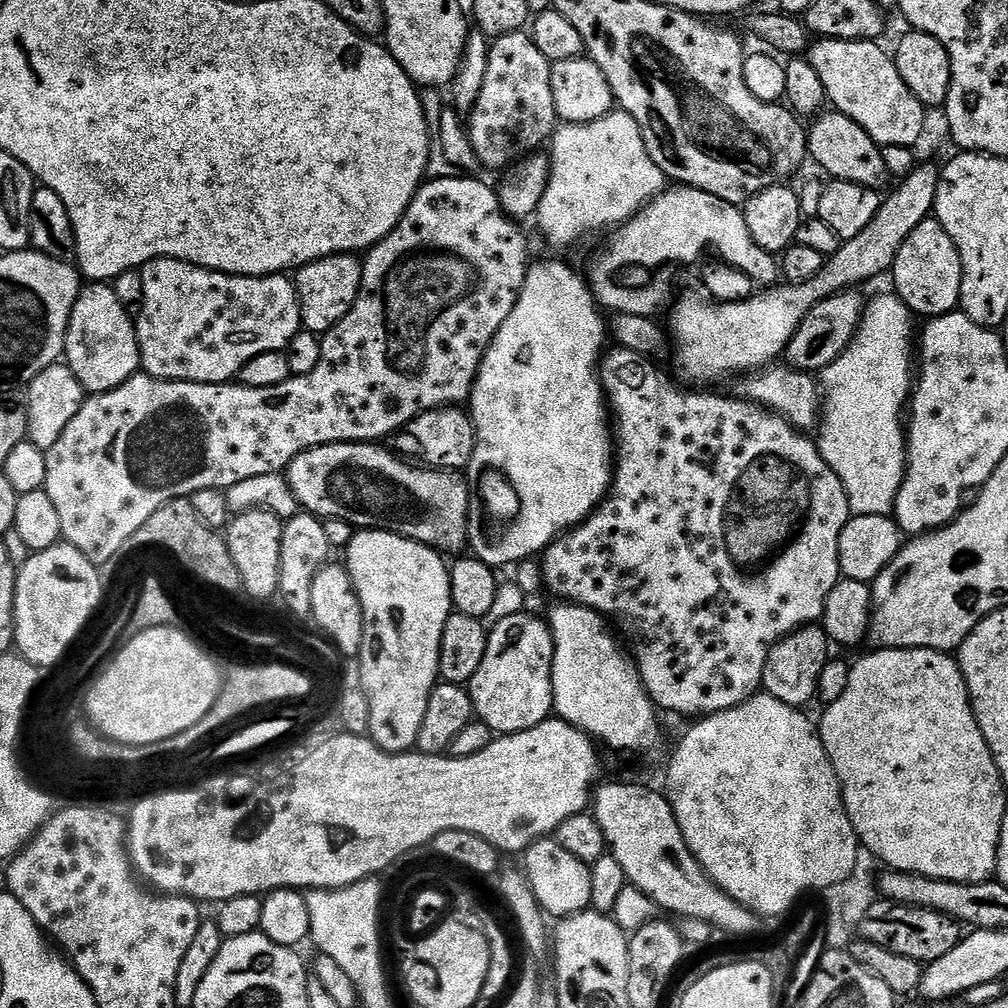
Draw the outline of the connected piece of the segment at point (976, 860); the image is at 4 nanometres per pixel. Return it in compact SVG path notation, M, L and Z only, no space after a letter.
M881 647L880 652L872 652L869 656L861 658L857 664L853 663L847 672L847 680L841 694L833 704L827 705L823 709L824 713L818 720L818 735L820 744L824 748L824 753L828 759L828 766L832 769L835 783L838 785L838 795L840 803L844 809L844 815L848 817L849 823L852 824L853 831L856 832L856 839L861 845L864 844L881 860L882 863L894 872L917 872L920 876L929 876L932 880L949 880L950 882L962 882L963 884L977 884L983 880L989 879L994 872L994 832L988 829L988 811L996 804L996 784L994 777L997 775L996 763L992 760L990 750L982 738L980 728L976 724L976 719L972 716L972 706L968 702L968 690L964 687L964 676L960 673L960 666L948 652L937 652L935 648L885 648Z

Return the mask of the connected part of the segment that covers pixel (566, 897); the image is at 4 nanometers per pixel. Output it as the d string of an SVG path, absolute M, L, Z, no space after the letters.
M541 838L532 841L522 853L524 868L522 875L528 882L529 890L534 894L538 906L549 917L563 918L583 912L590 904L590 872L585 861L566 854L558 846L555 838Z

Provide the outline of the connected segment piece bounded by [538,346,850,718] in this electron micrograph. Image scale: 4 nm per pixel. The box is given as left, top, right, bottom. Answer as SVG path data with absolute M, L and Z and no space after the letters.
M619 346L613 349L613 352L605 351L598 361L598 380L614 417L614 471L610 476L607 498L601 499L575 528L557 536L543 549L544 561L540 560L538 564L542 584L554 595L561 596L561 601L591 608L620 631L619 639L634 665L634 671L657 709L665 708L668 712L691 718L725 712L757 695L761 669L758 661L766 647L781 636L811 625L815 616L817 619L826 591L840 576L836 542L850 519L848 499L842 482L820 457L819 447L813 441L811 444L804 437L807 435L801 434L787 420L743 398L727 400L724 396L711 396L708 392L683 392L656 373L647 355Z

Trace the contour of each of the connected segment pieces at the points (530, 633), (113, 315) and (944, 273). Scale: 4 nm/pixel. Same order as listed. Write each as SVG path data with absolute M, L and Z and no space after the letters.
M519 612L487 629L484 653L466 685L466 696L474 716L476 711L475 719L494 734L533 728L549 719L553 711L552 685L546 675L546 628L528 615Z
M92 282L81 287L80 296L67 313L68 329L64 332L63 363L68 365L74 378L85 393L108 392L140 368L140 351L136 341L136 326L129 309L116 296L115 287L104 282Z
M925 218L901 239L891 257L891 264L892 284L896 287L893 288L895 295L899 296L902 303L907 306L909 313L916 315L917 312L918 315L924 316L923 318L935 318L957 311L960 293L960 256L957 255L956 248L935 218Z

